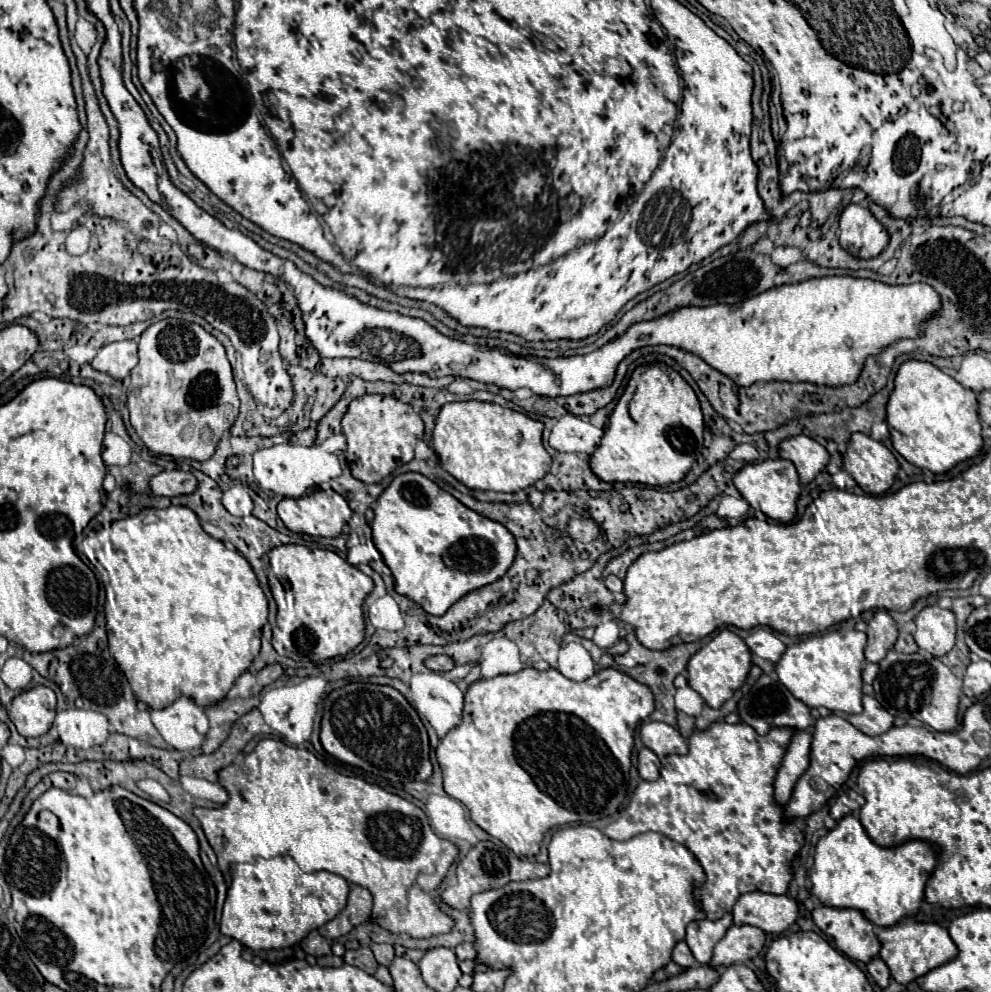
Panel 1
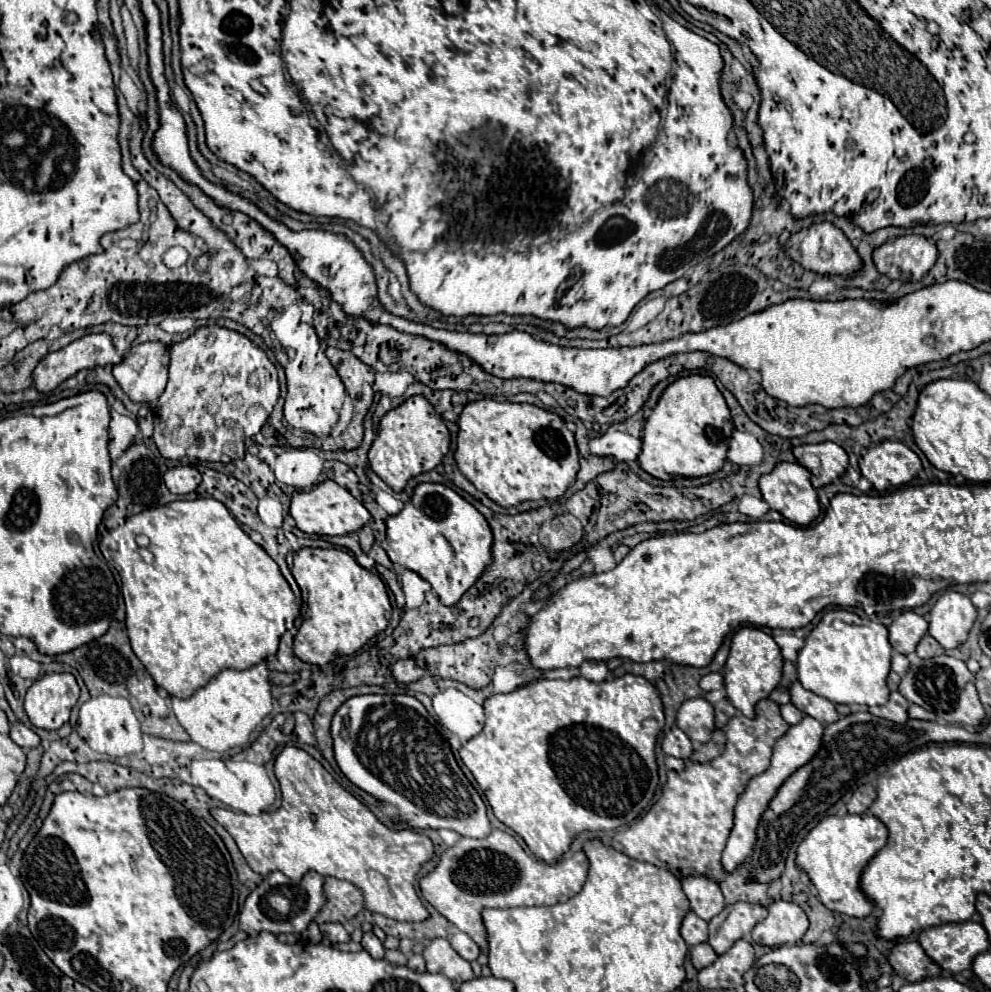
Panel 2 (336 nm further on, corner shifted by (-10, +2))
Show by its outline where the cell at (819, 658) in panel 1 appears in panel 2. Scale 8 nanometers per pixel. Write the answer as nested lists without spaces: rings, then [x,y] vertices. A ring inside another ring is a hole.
[[[830,610],[808,634],[804,648],[798,652],[798,680],[806,690],[834,704],[882,706],[888,702],[890,694],[886,686],[890,654],[892,646],[888,642],[888,630],[884,624],[864,620],[848,610]]]

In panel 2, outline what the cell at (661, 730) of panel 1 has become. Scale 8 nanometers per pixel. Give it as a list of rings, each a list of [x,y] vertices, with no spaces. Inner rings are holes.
[[[692,698],[690,702],[684,702],[676,714],[676,724],[692,742],[708,742],[714,730],[712,704],[708,704],[704,698]]]

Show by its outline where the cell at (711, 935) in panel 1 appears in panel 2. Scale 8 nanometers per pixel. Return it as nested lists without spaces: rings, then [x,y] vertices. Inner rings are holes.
[[[736,902],[726,906],[724,912],[710,922],[710,940],[708,944],[714,948],[716,954],[724,954],[738,938],[750,934],[750,930],[766,918],[764,906]]]

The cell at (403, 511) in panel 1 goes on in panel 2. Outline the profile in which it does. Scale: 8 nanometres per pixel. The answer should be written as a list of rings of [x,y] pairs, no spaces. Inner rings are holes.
[[[424,482],[414,488],[410,502],[406,502],[404,508],[396,516],[386,519],[386,542],[396,552],[398,564],[402,568],[420,574],[426,582],[430,582],[440,602],[444,606],[452,606],[462,598],[462,594],[470,586],[476,584],[476,580],[484,574],[486,566],[490,566],[494,536],[492,536],[492,530],[486,518],[470,502],[466,502],[460,494],[456,494],[452,488],[444,484]]]

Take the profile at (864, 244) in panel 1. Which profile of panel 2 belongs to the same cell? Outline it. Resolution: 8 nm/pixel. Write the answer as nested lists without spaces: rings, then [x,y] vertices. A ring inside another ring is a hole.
[[[920,234],[898,236],[892,242],[880,244],[872,252],[872,260],[880,274],[898,282],[916,282],[924,278],[934,264],[936,246]]]

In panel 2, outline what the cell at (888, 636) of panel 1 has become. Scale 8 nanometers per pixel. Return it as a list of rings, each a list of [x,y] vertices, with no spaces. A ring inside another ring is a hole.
[[[906,610],[898,618],[894,618],[892,624],[888,626],[888,640],[896,652],[908,656],[916,650],[916,644],[926,632],[928,632],[928,622],[916,612]]]

